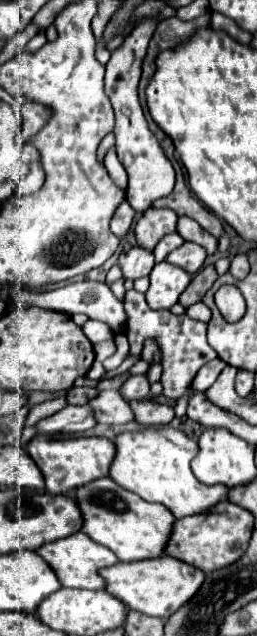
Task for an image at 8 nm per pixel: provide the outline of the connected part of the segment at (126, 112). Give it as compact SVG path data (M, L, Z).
M141 22L129 36L129 40L125 42L125 48L121 48L121 52L113 52L111 60L107 64L107 74L105 74L105 92L113 104L115 110L115 146L117 146L117 156L119 162L123 164L125 172L127 172L127 192L125 192L125 200L131 204L131 208L135 212L145 212L153 200L169 196L169 192L175 186L175 170L171 166L171 162L167 160L167 156L163 154L155 134L149 130L143 108L139 104L139 96L137 96L137 84L141 78L141 64L147 52L147 44L153 36L157 22Z

